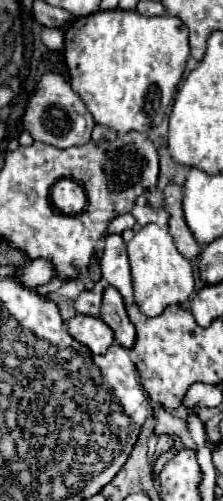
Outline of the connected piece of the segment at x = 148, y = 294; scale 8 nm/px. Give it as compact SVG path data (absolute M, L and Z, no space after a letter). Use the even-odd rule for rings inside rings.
M148 224L126 244L130 266L132 266L132 284L134 300L142 314L160 316L166 306L182 304L194 290L194 274L190 262L176 250L174 240L168 232L168 226Z

